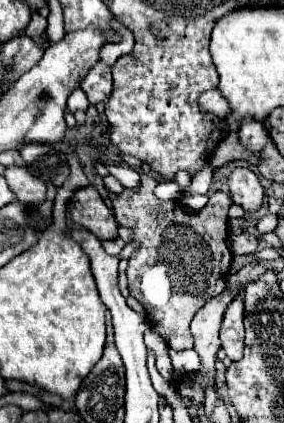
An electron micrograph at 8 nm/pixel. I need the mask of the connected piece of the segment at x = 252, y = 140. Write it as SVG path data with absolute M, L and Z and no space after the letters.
M244 122L238 130L238 142L252 154L258 154L264 148L266 140L268 132L260 122Z

